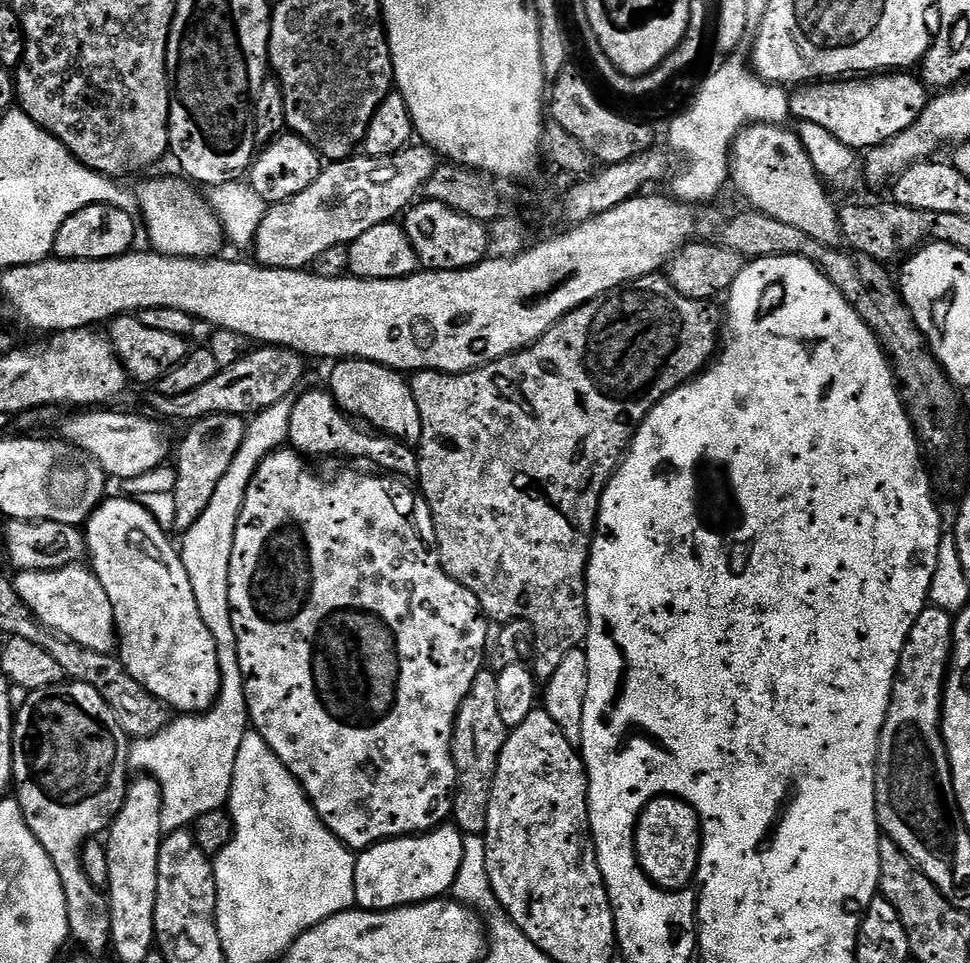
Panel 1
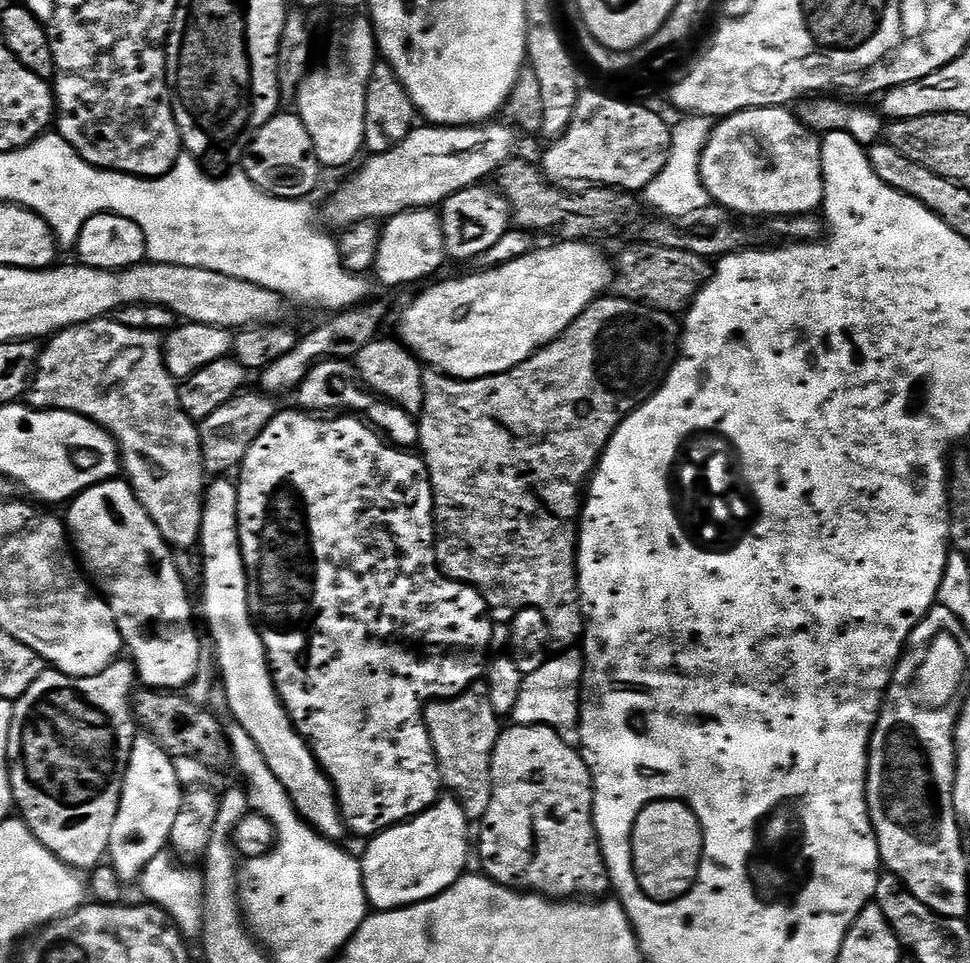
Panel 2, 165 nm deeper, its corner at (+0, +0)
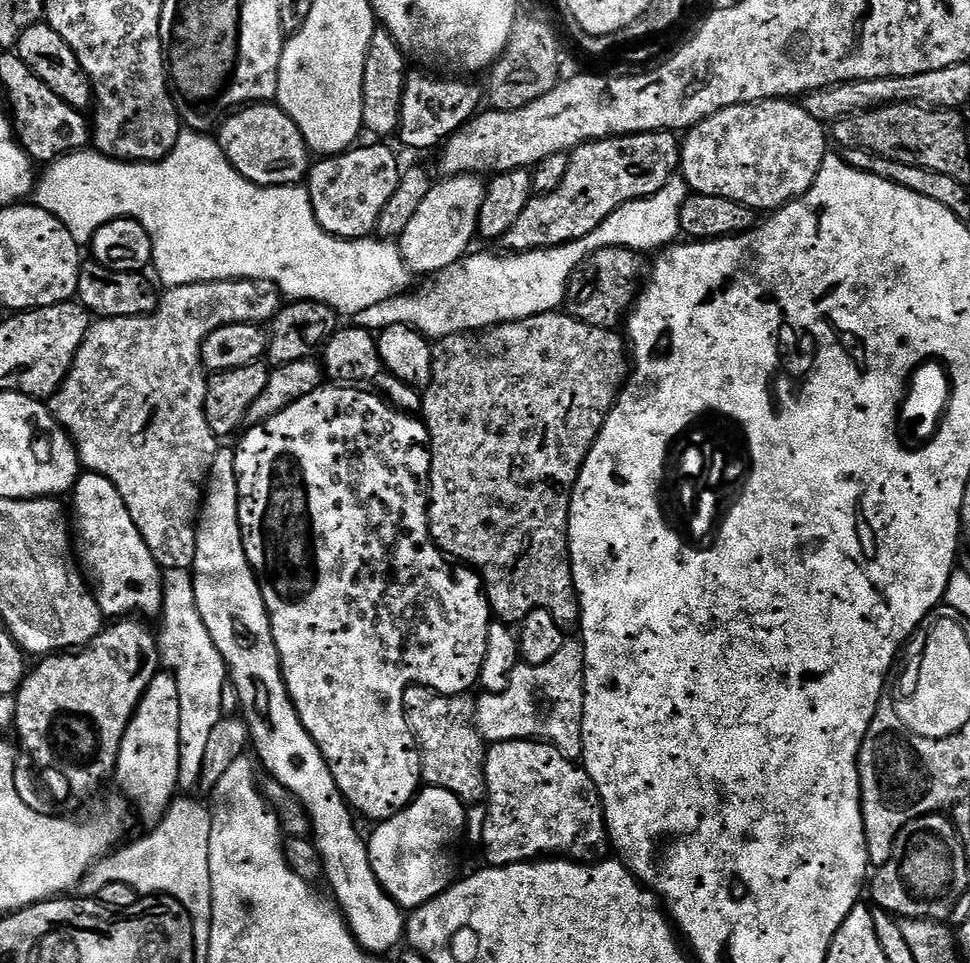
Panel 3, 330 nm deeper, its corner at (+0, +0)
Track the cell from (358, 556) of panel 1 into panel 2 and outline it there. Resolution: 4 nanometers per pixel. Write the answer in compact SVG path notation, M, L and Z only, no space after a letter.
M295 410L296 412L277 411L276 416L266 426L266 430L262 430L262 434L256 436L256 440L250 446L250 450L246 454L246 458L240 463L238 475L240 480L236 484L238 496L238 516L237 530L240 532L240 548L242 558L244 559L244 568L248 571L248 601L250 602L250 610L252 618L256 622L256 627L260 630L260 637L264 643L264 650L268 655L268 665L272 668L272 680L276 684L276 693L279 694L284 708L288 712L288 717L292 720L292 724L298 730L298 734L310 746L310 750L316 756L316 761L320 763L320 767L328 776L329 782L332 783L332 789L336 791L336 802L340 810L340 818L343 827L348 827L350 831L357 832L365 838L372 838L377 833L384 832L388 828L392 828L398 824L412 819L420 813L426 811L442 796L442 785L440 782L440 768L436 765L436 755L434 754L434 746L432 739L428 733L428 728L424 725L424 709L426 705L434 700L446 700L450 696L456 696L460 692L465 692L477 683L485 675L486 661L489 659L488 647L492 644L492 628L494 629L494 621L488 610L488 603L482 598L482 594L478 594L478 590L473 588L471 584L463 584L457 580L449 580L439 568L436 567L436 533L434 531L434 509L432 506L432 483L430 482L430 474L428 467L424 461L424 457L417 454L415 451L407 448L398 448L394 444L388 443L375 428L369 426L361 417L355 414L336 414L331 418L321 418L319 415L303 410Z

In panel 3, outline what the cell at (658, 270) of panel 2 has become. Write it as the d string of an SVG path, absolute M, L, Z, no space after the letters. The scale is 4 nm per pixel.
M599 248L591 252L568 281L567 315L586 322L591 328L619 329L638 295L636 279L640 276L640 260L632 248Z

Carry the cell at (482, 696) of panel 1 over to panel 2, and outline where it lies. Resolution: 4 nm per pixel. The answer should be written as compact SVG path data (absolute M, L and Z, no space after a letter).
M477 682L456 696L431 701L424 709L424 725L434 746L441 785L465 809L487 808L492 793L492 755L502 731L501 717L490 706L487 683Z

